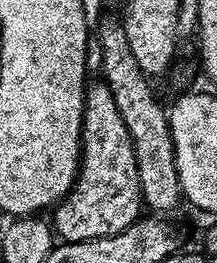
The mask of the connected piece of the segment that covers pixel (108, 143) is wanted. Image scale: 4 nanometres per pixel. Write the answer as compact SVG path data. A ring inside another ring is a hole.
M91 81L86 87L82 113L82 157L78 177L74 179L70 193L53 207L53 233L62 242L116 236L138 221L143 210L134 145L128 136L128 128L124 128L124 120L120 120L120 111L105 82Z

